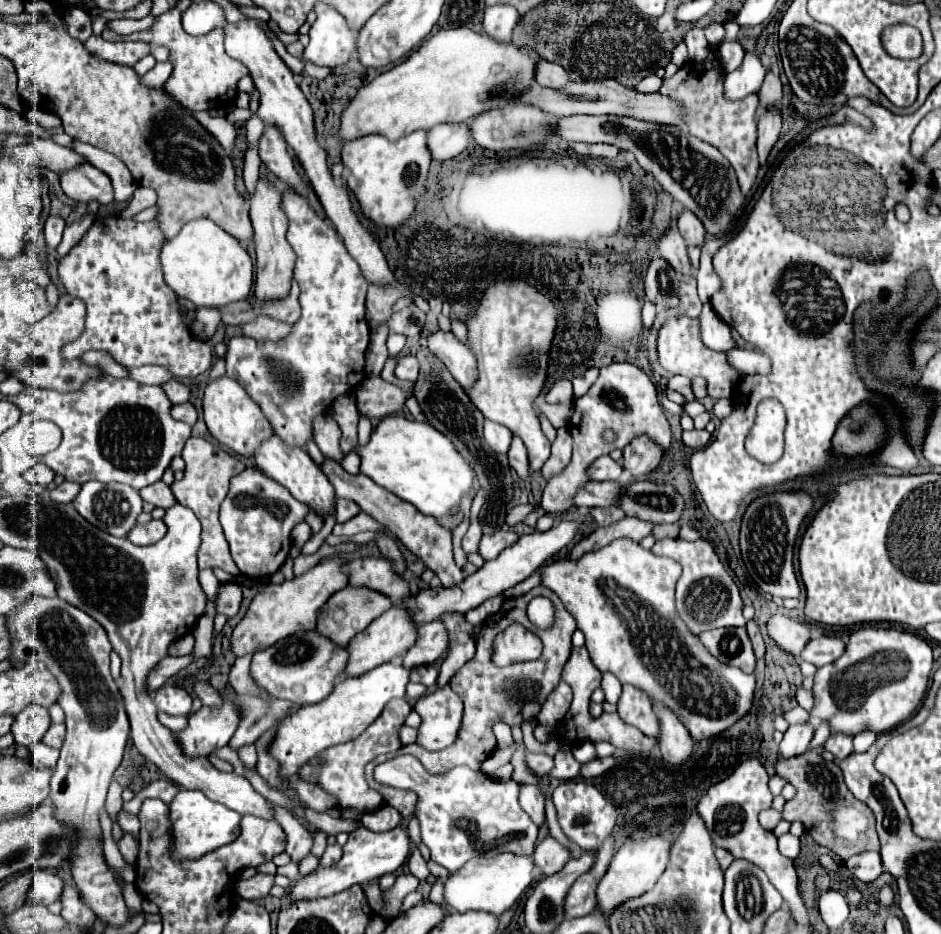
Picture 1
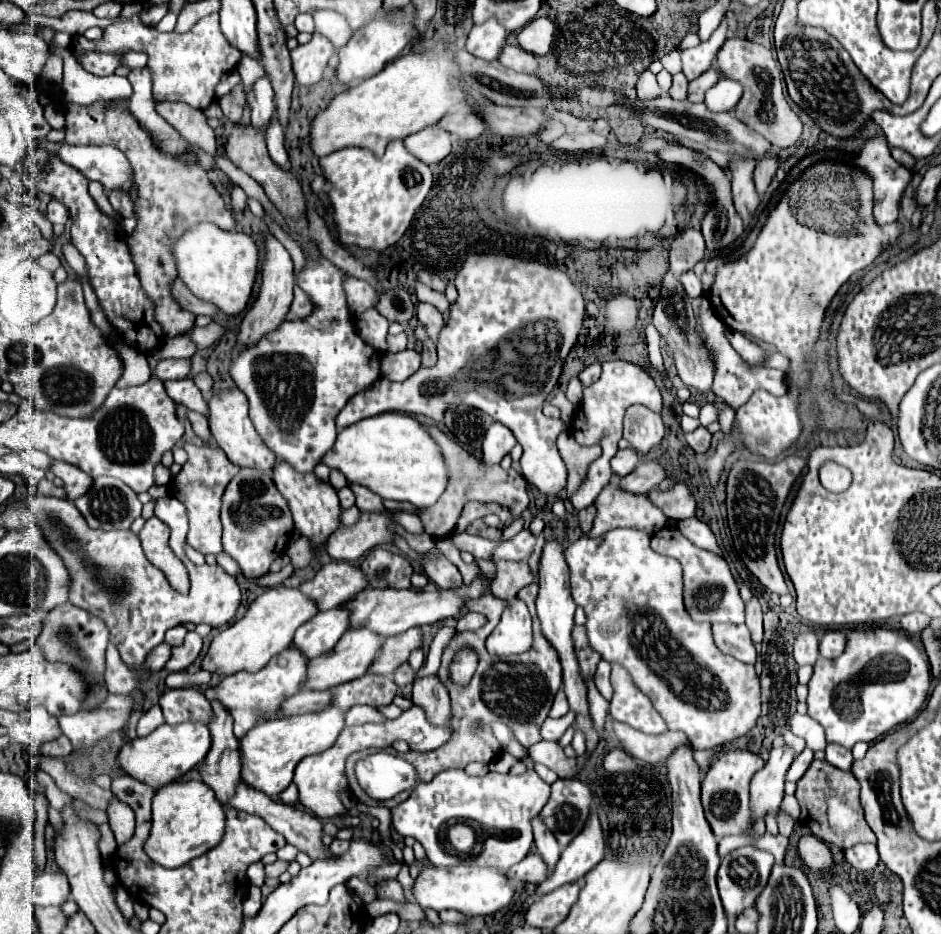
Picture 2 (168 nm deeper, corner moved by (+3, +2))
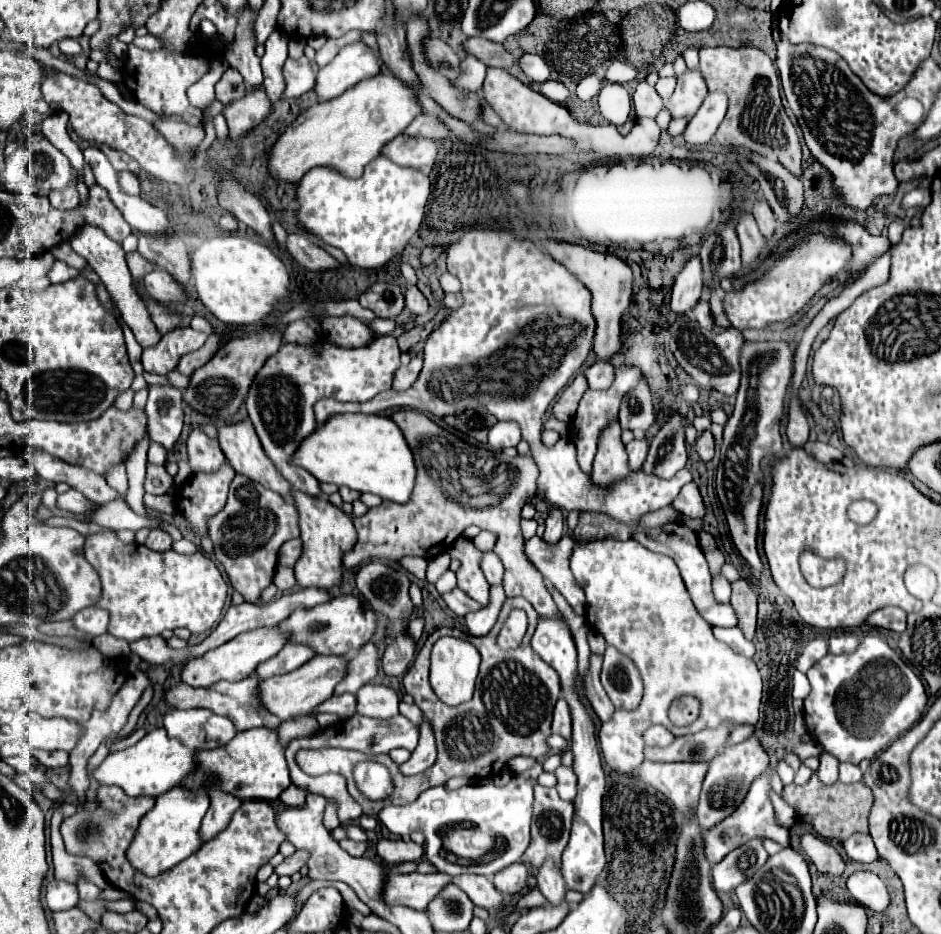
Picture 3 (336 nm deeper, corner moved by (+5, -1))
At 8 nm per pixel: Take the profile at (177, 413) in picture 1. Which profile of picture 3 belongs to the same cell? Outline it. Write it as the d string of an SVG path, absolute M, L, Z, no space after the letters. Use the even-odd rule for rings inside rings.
M194 429L188 437L188 461L192 473L208 473L216 471L222 463L226 463L226 457L216 439L208 437L202 429Z

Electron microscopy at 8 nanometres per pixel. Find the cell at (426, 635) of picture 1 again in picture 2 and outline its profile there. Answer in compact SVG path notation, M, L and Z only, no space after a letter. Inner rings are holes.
M412 628L412 630L406 630L404 634L390 636L384 640L384 646L380 648L376 662L372 662L368 670L376 674L392 674L402 662L408 660L410 652L420 644L422 644L420 628Z

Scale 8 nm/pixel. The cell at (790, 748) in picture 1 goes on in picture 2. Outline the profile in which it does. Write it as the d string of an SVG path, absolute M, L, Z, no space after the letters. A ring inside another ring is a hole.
M784 746L770 752L764 768L760 768L750 782L750 802L752 802L752 822L764 820L768 812L778 810L784 798L784 776L794 760L794 752Z

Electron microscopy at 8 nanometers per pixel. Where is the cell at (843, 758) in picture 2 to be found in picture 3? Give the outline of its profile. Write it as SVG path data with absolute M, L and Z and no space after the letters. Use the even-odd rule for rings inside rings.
M840 763L838 771L840 771L840 781L842 781L842 783L862 781L862 771L860 771L860 767L854 765L854 763Z

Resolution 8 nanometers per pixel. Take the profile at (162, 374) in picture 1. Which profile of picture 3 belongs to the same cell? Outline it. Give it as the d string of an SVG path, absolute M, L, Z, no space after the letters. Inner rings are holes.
M210 335L208 341L206 341L206 345L204 345L200 351L188 353L188 355L184 355L184 357L180 359L176 371L182 373L182 375L188 375L188 377L190 377L198 367L202 367L202 365L216 353L216 349L218 349L218 341L220 341L220 339L218 339L216 335Z

